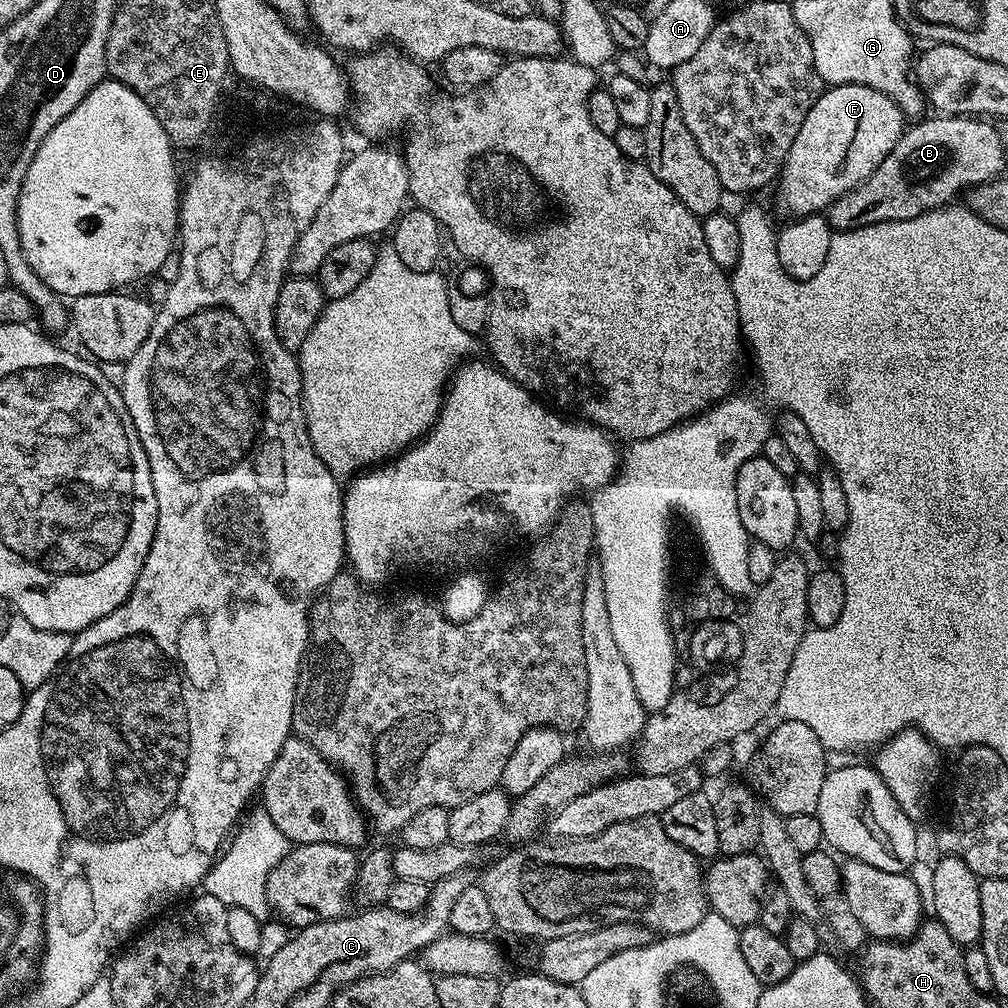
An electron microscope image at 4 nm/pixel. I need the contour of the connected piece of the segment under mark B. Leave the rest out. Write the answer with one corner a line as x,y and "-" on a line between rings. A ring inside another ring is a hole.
933,115
933,120
921,119
907,129
899,142
890,150
886,159
877,166
874,174
866,178
854,190
846,190
842,198
838,198
826,210
828,225
836,232
849,232
855,228
865,228
871,224
880,224
883,220
909,220
921,216
923,212
932,212
935,208
951,205
956,195
967,193
969,188
977,188
997,179
1004,168
1006,149
1000,141
1000,133
995,127
991,128
989,121
984,118
971,116

